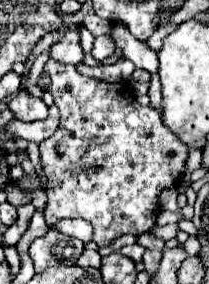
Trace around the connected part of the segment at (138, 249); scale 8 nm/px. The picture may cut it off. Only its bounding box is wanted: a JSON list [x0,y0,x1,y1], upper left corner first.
[121,243,145,263]

